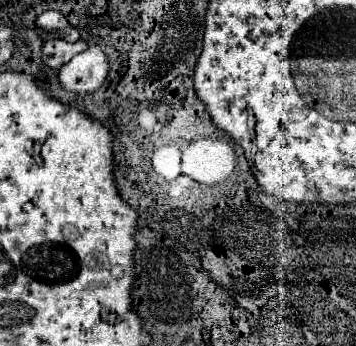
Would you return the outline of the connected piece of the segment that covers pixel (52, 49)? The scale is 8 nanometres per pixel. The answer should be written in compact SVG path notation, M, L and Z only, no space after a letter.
M45 39L43 41L43 49L41 49L41 61L51 67L51 69L59 69L61 65L65 65L75 53L85 51L87 43L85 41L77 41L77 43L67 43L63 39Z

